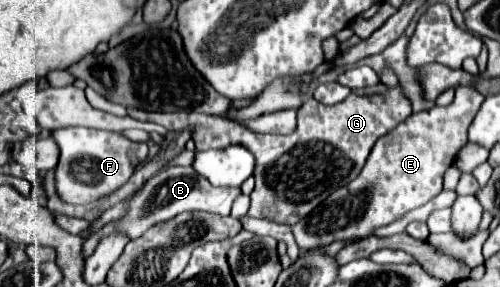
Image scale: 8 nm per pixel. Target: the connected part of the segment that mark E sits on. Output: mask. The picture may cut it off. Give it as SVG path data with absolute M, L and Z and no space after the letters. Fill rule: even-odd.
M458 85L456 97L448 107L412 113L388 135L380 137L360 175L350 185L330 193L314 213L292 225L294 239L302 251L324 247L334 241L358 241L372 235L378 227L402 219L408 211L422 207L442 191L444 171L454 163L458 151L468 143L468 127L480 109L484 95L476 85Z

